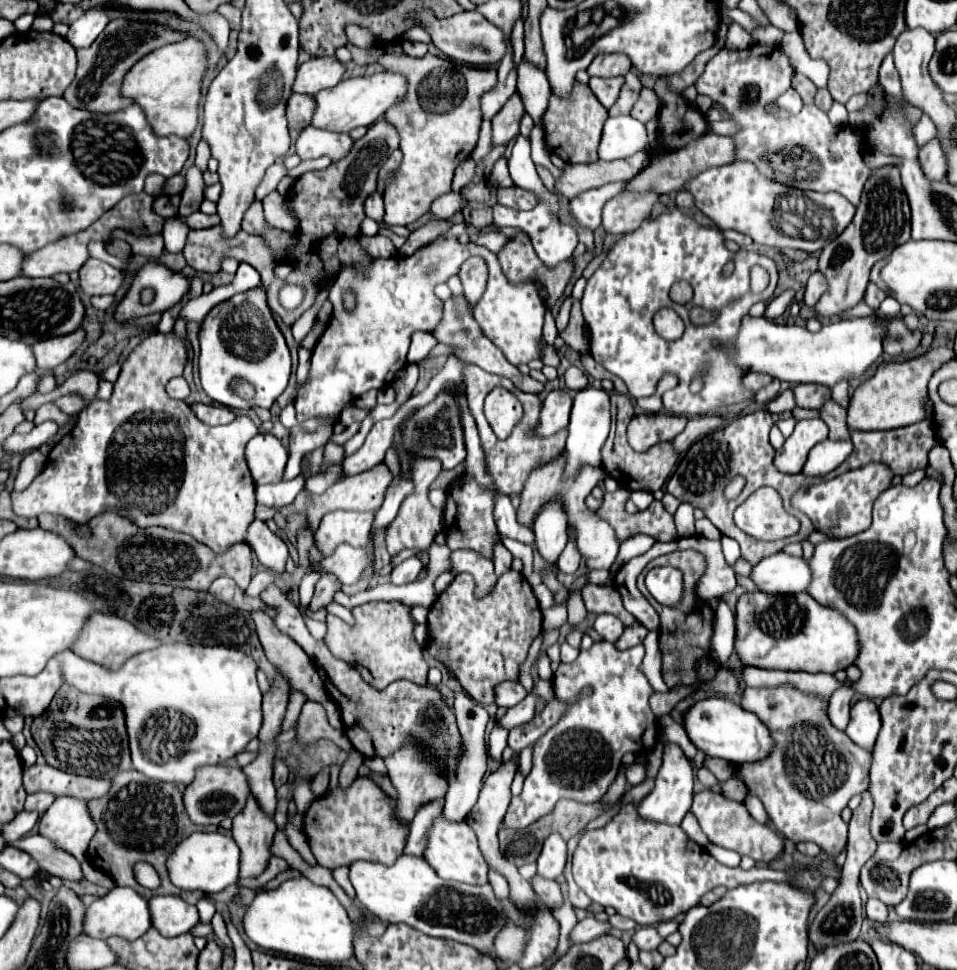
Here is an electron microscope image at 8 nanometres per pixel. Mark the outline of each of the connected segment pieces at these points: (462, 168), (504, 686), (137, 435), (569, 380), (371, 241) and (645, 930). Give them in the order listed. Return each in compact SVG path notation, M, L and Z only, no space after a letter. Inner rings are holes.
M462 161L458 167L456 167L456 175L454 175L454 191L458 191L462 185L470 183L472 177L476 173L476 163L470 163L470 161Z
M502 681L494 687L494 705L496 707L514 707L518 705L524 697L526 697L526 689L520 685L520 683L514 683L514 681Z
M174 333L148 335L122 363L112 397L90 403L80 413L76 427L52 447L46 469L30 483L26 491L12 491L14 513L20 517L52 513L74 523L88 523L92 517L114 509L140 527L162 525L172 531L188 533L214 551L226 551L230 545L244 541L248 525L254 521L256 507L254 481L244 459L244 449L258 429L246 415L238 415L228 425L206 425L194 415L186 401L168 397L166 383L172 377L182 375L184 365L186 347L182 339L176 339ZM106 451L108 455L116 455L116 473L114 467L110 473Z
M568 367L564 379L566 379L566 385L588 385L584 371L578 369L578 367Z
M362 235L362 239L358 239L358 243L364 247L364 251L372 257L392 257L396 255L396 247L392 245L392 241L384 235L374 235L374 237L366 237Z
M640 927L640 929L634 933L632 941L636 943L636 947L638 947L640 951L654 951L654 949L662 943L662 939L660 939L660 935L656 933L654 927Z

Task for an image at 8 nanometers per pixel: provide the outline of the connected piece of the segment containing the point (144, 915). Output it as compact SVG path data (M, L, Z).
M114 887L104 897L98 897L84 913L82 933L94 939L106 941L108 937L120 937L126 941L136 941L150 929L150 915L148 915L148 901L140 897L134 889L128 887Z

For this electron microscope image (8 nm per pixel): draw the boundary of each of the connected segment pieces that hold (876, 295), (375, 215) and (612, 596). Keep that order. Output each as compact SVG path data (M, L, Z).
M870 283L868 289L866 289L866 295L864 295L864 303L866 303L868 307L872 307L872 309L878 309L878 305L880 305L884 299L886 299L886 293L884 293L880 287L876 287L874 283Z
M378 191L366 199L364 213L366 213L366 217L370 217L374 221L382 221L384 219L384 203L382 203L382 195Z
M588 583L582 589L582 601L586 605L588 613L600 615L600 613L612 613L616 615L622 623L626 623L626 627L630 627L636 619L624 609L620 593L616 587L612 585L592 585Z

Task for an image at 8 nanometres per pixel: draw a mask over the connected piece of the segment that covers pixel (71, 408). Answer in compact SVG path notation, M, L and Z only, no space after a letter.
M64 395L64 397L56 399L56 401L54 401L54 405L56 405L62 413L66 413L66 415L78 413L78 411L82 411L82 409L86 407L86 405L84 405L84 401L82 401L78 395Z

